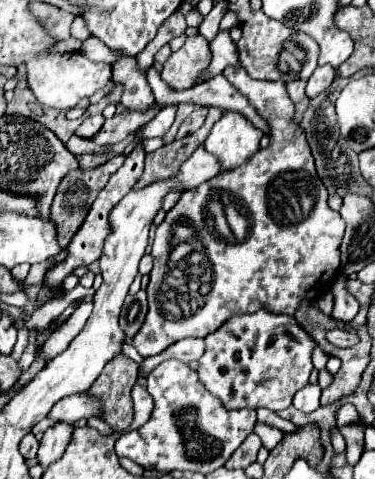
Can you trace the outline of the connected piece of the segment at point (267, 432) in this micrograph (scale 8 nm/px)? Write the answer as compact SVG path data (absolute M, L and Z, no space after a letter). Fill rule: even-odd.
M257 422L257 424L255 424L255 434L261 438L263 446L273 448L273 446L277 446L277 444L283 440L283 434L285 434L285 432L279 430L279 428L273 428L273 426L269 426L269 424Z

